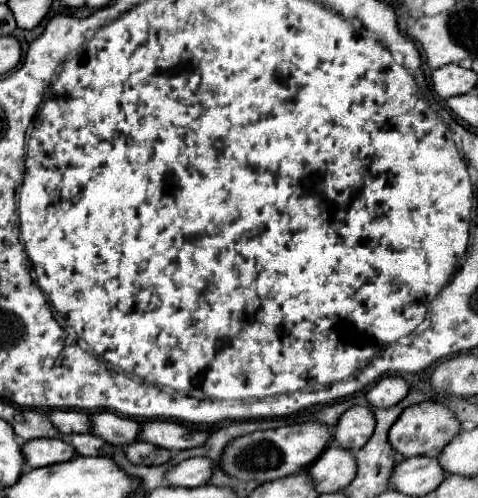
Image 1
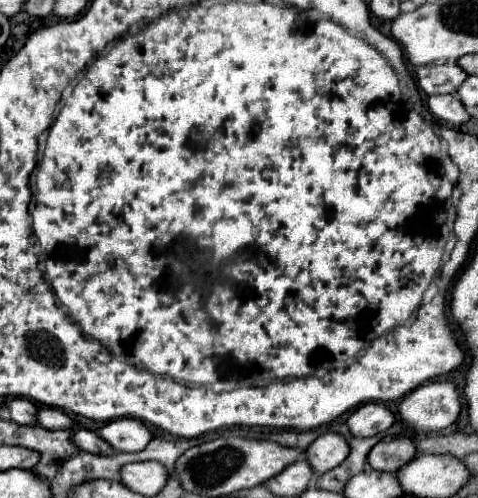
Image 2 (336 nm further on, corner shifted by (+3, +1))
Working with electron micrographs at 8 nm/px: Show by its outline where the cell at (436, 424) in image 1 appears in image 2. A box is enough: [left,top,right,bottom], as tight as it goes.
[368,437,416,473]

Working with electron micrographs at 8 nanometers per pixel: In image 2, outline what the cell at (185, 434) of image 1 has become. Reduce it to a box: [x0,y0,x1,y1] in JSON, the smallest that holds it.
[100,417,152,453]

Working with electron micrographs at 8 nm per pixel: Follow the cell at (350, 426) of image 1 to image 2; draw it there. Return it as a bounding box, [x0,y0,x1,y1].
[306,433,350,475]

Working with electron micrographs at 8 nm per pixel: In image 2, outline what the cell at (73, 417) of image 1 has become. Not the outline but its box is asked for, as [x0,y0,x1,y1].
[6,399,36,425]

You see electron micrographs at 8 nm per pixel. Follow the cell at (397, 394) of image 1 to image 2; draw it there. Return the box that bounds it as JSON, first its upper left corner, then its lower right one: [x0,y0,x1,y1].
[346,403,394,437]

